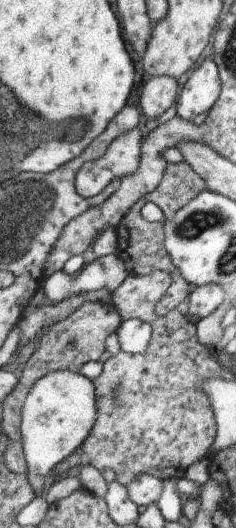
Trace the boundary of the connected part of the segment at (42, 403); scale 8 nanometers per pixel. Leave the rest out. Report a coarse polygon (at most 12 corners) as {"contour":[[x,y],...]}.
{"contour":[[80,372],[40,378],[21,431],[30,483],[43,497],[55,467],[98,418]]}

